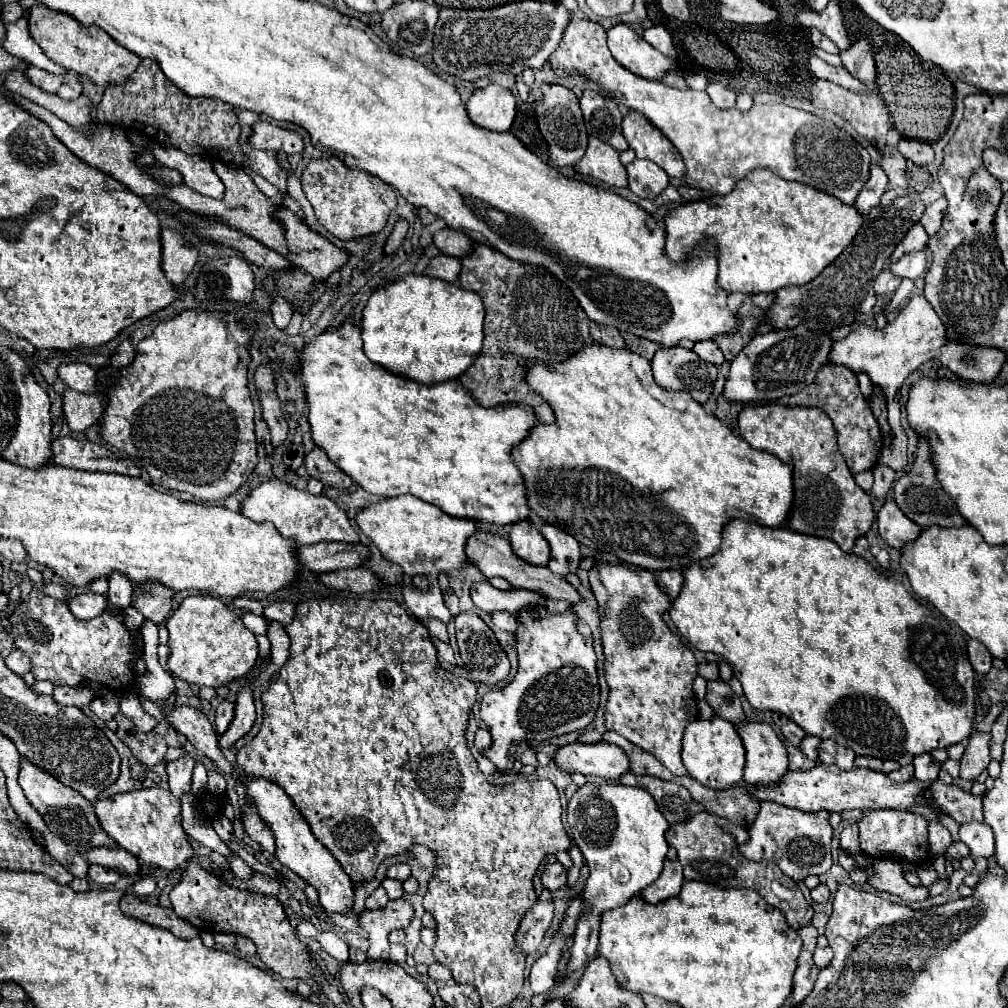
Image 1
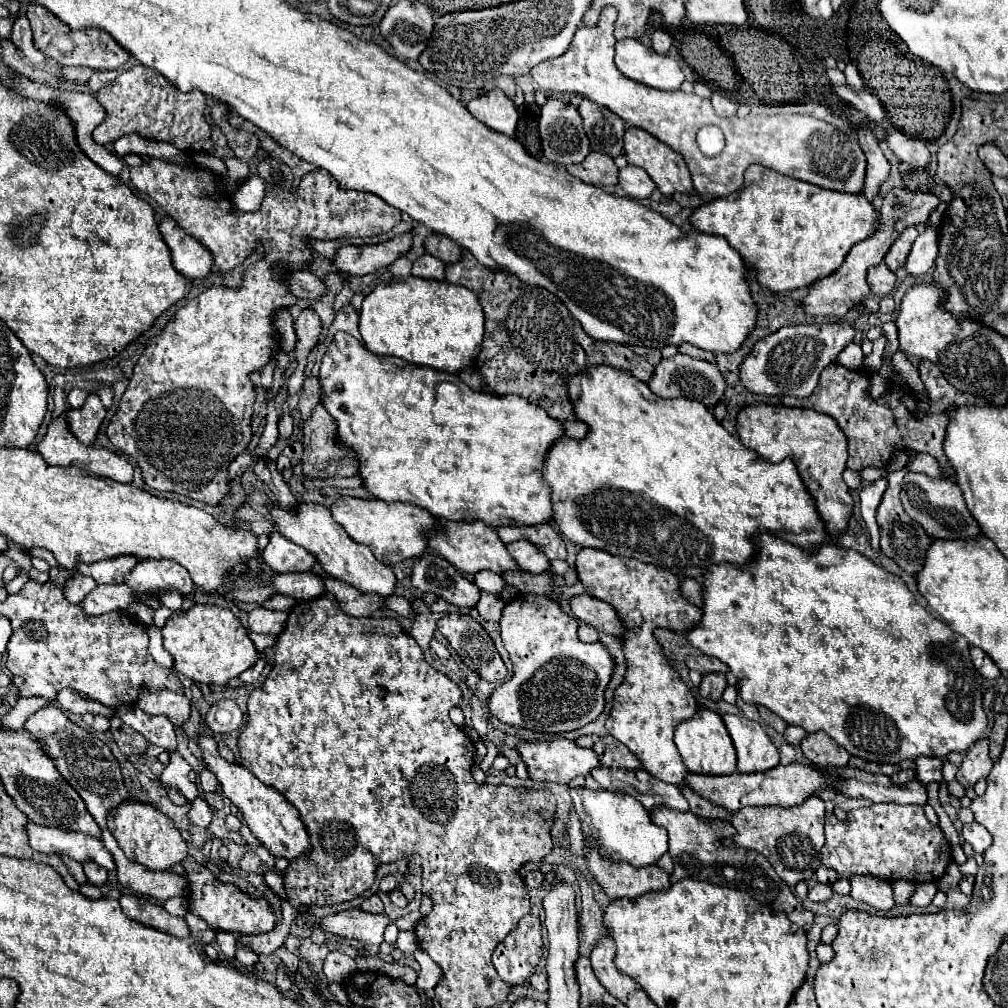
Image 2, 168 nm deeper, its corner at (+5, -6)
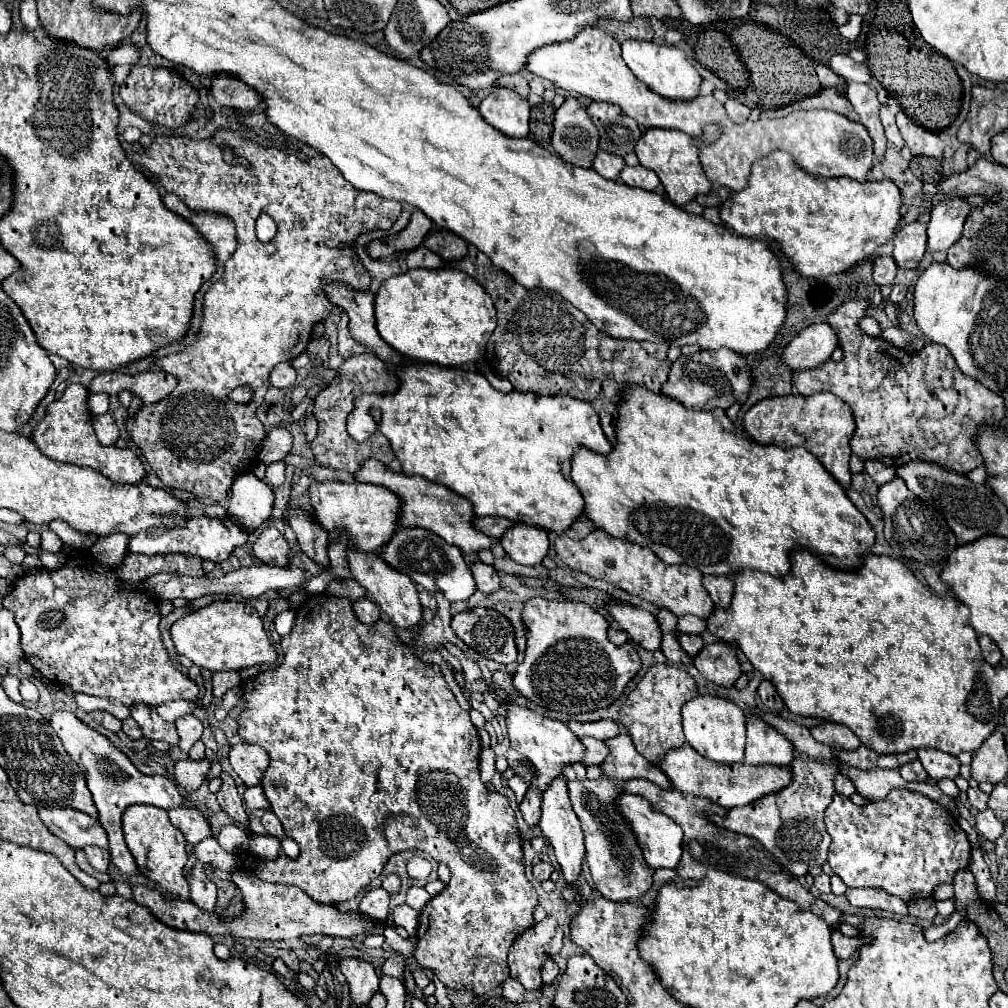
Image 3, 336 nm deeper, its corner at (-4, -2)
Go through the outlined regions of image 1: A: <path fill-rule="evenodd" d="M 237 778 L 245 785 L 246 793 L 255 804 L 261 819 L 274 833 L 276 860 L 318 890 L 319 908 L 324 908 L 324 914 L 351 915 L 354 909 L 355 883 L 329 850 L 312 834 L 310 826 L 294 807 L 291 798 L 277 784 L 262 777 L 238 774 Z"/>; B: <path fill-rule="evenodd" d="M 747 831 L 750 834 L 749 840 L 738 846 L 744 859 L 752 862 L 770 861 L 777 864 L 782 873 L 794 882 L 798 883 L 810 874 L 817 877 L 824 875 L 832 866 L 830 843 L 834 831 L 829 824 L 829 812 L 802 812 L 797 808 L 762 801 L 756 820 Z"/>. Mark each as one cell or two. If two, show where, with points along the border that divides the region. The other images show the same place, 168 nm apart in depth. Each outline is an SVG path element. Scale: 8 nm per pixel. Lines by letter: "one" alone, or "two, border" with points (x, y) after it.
A: one
B: one

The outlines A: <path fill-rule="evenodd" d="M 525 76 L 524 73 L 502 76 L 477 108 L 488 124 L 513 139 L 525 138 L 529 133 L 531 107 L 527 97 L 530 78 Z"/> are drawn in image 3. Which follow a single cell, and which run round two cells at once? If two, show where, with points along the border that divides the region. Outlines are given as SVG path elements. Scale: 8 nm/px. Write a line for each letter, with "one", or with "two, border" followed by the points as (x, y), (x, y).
A: two, border (498, 85), (513, 88), (526, 99)

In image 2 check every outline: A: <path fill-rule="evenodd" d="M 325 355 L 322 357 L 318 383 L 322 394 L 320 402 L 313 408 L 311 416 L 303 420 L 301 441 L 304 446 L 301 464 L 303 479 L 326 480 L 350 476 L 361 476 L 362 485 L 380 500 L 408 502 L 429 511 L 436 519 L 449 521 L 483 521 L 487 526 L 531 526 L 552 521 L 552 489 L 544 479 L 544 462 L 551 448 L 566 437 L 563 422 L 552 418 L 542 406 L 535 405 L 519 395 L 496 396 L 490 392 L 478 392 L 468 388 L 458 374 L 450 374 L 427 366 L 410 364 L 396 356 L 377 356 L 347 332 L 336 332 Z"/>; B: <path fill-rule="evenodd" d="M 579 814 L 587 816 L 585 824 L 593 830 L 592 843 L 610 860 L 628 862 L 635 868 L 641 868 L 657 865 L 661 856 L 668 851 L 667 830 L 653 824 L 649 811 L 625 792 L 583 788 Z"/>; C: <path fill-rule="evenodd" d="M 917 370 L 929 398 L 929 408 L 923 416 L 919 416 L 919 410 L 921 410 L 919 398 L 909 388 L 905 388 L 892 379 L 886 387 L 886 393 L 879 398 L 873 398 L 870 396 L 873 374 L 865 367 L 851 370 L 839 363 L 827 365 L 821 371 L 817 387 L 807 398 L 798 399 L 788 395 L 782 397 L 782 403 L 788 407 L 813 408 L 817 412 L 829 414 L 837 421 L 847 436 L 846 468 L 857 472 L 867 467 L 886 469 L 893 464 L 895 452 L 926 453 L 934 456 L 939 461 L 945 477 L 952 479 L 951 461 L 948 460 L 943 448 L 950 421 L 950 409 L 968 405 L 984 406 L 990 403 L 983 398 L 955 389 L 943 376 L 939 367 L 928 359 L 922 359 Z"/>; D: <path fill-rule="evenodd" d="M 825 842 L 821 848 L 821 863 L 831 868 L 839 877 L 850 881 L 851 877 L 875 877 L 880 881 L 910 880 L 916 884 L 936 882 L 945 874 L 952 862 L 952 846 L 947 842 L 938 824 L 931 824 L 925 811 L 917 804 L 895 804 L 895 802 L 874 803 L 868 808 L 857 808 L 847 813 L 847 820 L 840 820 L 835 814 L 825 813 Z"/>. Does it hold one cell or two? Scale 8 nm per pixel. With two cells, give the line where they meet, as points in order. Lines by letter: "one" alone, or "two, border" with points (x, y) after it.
A: two, border (320, 402), (335, 420), (339, 440), (355, 452), (359, 463), (358, 474)
B: one
C: one
D: one

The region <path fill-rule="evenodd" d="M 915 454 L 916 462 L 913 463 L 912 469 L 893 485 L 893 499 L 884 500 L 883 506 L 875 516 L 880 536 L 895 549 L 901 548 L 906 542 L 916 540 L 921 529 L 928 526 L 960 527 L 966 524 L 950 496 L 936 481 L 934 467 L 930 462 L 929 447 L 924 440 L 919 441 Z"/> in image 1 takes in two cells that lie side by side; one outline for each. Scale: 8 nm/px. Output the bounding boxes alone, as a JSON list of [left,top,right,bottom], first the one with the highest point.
[[893,440,966,529],[875,499,921,548]]

